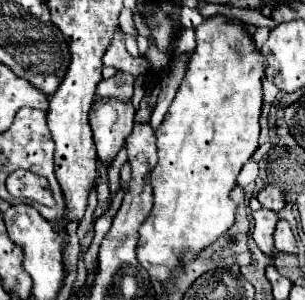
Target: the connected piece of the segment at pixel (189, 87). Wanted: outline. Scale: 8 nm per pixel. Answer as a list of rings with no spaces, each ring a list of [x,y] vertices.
[[[213,16],[197,30],[197,48],[187,66],[187,74],[173,98],[163,124],[157,128],[159,162],[151,172],[153,208],[141,224],[141,238],[137,244],[137,260],[149,272],[151,284],[165,284],[173,278],[173,270],[183,262],[193,260],[203,248],[225,234],[233,222],[237,204],[231,200],[231,190],[237,186],[237,176],[249,156],[257,150],[259,116],[261,116],[261,76],[265,72],[265,58],[253,46],[241,22],[229,22],[223,16]]]

